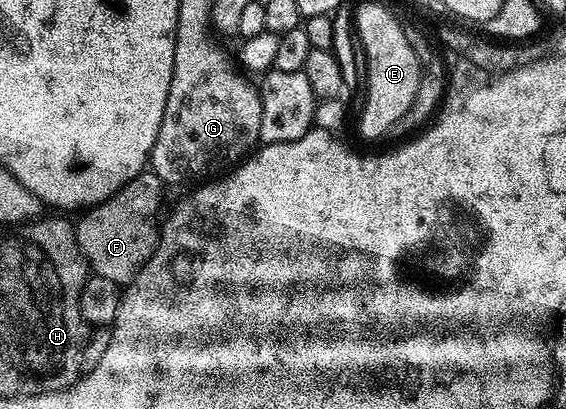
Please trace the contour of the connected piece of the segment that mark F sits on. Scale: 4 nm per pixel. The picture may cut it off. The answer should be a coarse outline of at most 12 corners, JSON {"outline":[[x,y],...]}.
{"outline":[[142,172],[76,219],[88,269],[128,284],[155,252],[163,183]]}

